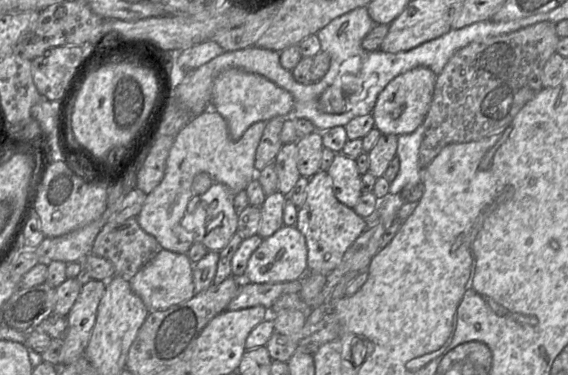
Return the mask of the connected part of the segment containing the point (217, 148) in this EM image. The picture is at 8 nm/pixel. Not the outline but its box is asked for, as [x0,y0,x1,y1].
[136,108,266,242]

